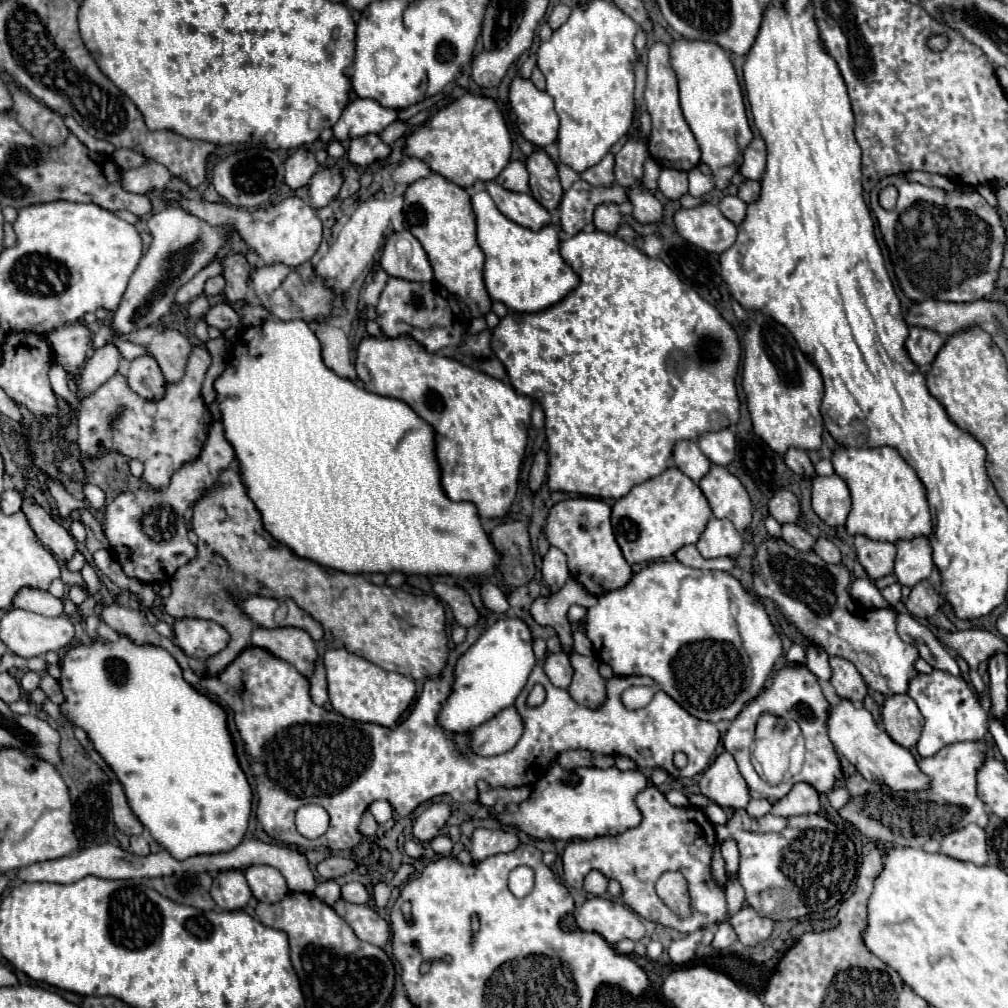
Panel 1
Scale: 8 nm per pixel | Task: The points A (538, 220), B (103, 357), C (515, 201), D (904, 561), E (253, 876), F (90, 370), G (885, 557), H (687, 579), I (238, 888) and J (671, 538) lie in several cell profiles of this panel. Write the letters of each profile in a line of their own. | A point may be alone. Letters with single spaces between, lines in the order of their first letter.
A C
B F
D
E
G
H
I
J

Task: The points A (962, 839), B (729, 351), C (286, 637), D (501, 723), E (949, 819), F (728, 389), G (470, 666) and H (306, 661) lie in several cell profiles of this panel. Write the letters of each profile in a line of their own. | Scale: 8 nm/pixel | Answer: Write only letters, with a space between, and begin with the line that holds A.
A
B F
C H
D
E
G

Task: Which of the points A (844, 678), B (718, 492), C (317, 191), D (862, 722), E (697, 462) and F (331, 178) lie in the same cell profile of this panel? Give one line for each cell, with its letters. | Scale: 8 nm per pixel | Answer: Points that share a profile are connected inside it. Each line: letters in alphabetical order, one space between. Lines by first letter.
A
B
C F
D
E

